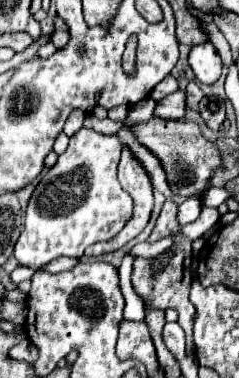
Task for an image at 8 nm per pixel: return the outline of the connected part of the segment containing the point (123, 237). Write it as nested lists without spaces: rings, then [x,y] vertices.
[[[123,148],[123,152],[121,152],[119,182],[135,202],[133,218],[129,220],[129,224],[125,224],[125,228],[113,240],[93,244],[89,248],[89,254],[93,254],[93,256],[101,256],[101,254],[109,254],[109,252],[119,250],[123,244],[131,242],[145,228],[145,224],[149,222],[149,214],[151,214],[151,208],[153,208],[151,180],[149,180],[147,172],[141,168],[141,164],[133,158],[133,154],[127,148]]]

